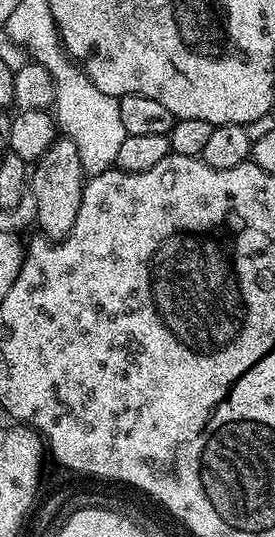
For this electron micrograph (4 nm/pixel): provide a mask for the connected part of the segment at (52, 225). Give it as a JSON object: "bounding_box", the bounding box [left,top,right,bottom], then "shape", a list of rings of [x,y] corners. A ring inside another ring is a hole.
{"bounding_box":[31,138,86,242],"shape":[[[58,138],[47,150],[47,154],[40,156],[31,168],[31,200],[33,208],[37,211],[37,224],[40,235],[54,242],[60,242],[71,234],[71,226],[75,226],[75,218],[79,218],[79,206],[85,189],[86,174],[79,162],[79,150],[75,150],[75,142]]]}

